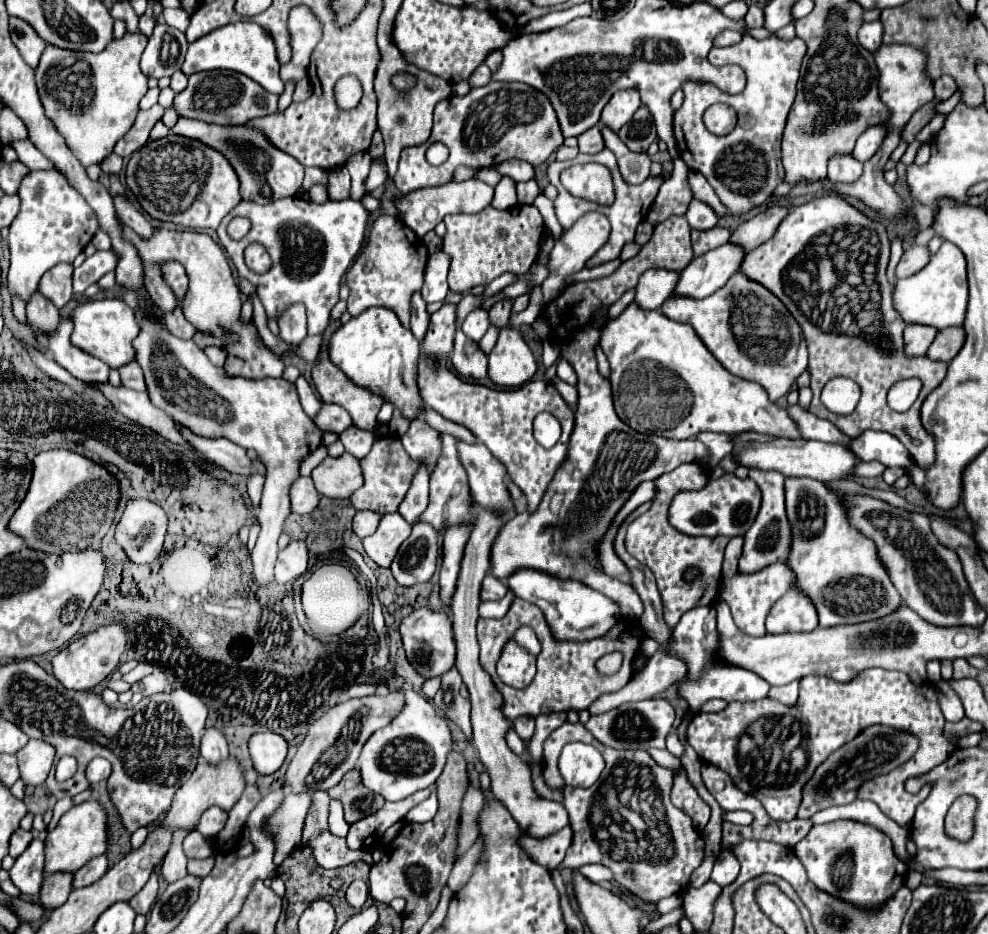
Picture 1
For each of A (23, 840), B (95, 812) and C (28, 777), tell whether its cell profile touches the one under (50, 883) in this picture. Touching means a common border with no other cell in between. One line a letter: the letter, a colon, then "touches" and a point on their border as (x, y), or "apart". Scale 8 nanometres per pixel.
A: apart
B: touches (58, 872)
C: apart

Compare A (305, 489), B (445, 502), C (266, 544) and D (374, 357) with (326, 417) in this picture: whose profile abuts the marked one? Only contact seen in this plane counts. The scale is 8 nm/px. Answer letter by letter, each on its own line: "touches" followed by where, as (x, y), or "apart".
A: apart
B: apart
C: touches (317, 426)
D: apart

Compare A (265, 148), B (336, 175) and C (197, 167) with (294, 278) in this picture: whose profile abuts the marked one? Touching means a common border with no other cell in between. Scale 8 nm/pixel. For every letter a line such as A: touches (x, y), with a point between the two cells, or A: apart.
A: touches (269, 201)
B: touches (338, 200)
C: touches (228, 213)

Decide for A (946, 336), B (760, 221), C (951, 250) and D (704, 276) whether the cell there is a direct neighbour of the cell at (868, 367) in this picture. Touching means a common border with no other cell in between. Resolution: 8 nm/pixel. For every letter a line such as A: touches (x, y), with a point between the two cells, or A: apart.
A: touches (935, 359)
B: touches (772, 234)
C: touches (895, 309)
D: touches (741, 261)

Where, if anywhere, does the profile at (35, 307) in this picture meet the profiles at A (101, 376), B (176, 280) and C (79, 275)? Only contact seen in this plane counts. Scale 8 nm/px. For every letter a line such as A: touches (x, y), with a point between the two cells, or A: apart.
A: touches (55, 329)
B: apart
C: apart

